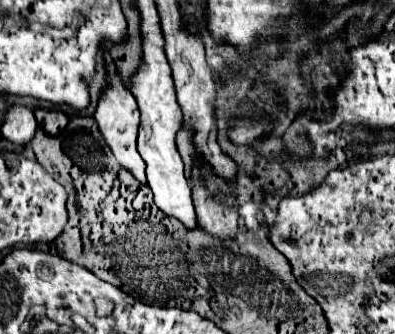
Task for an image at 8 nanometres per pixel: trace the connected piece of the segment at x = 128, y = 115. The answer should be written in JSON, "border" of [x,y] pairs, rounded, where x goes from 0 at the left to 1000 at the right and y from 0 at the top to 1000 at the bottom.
{"border":[[[263,168],[263,174],[268,174],[268,192],[273,192],[273,263],[263,269],[263,281],[258,281],[253,305],[248,305],[238,359],[248,365],[253,401],[268,419],[268,431],[278,437],[278,449],[284,449],[289,473],[299,479],[299,491],[309,503],[319,503],[354,551],[370,557],[370,515],[365,515],[370,497],[365,497],[365,479],[354,473],[349,443],[344,443],[344,407],[349,407],[349,383],[354,383],[349,311],[344,311],[339,287],[324,281],[324,269],[314,269],[314,257],[304,257],[304,234],[289,216],[278,168]]]}

